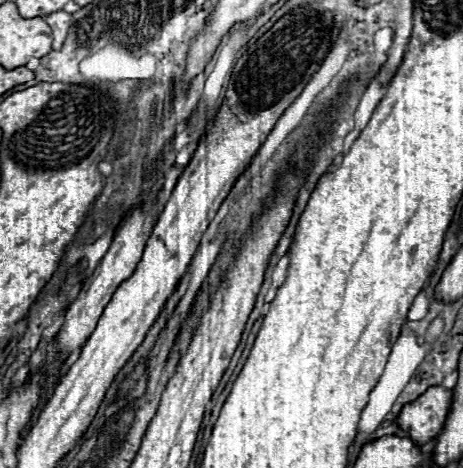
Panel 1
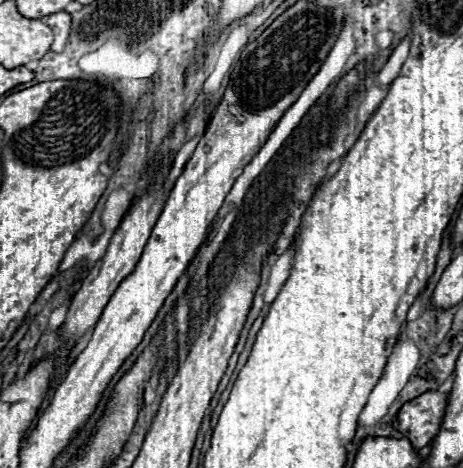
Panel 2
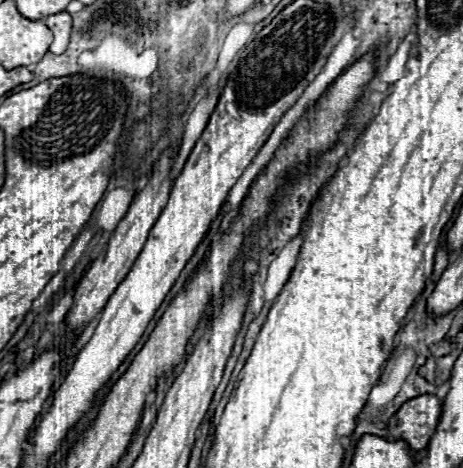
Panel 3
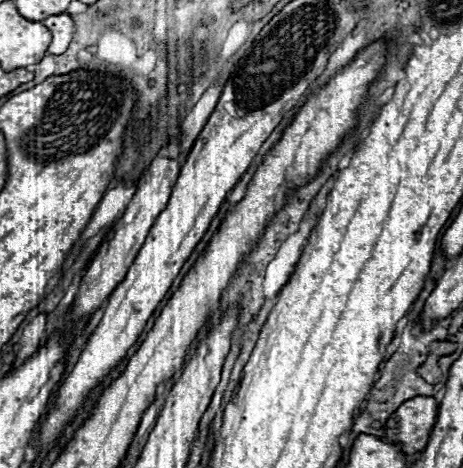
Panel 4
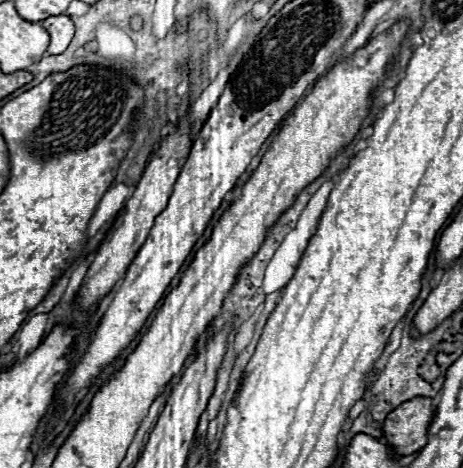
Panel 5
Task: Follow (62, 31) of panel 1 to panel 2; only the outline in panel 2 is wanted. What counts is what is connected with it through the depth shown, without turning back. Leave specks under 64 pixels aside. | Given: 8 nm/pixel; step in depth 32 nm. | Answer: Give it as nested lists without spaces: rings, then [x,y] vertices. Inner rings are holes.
[[[56,12],[44,18],[44,22],[52,28],[54,32],[54,42],[52,42],[52,52],[62,52],[64,44],[68,40],[70,34],[70,24],[72,24],[72,16],[68,12]]]

